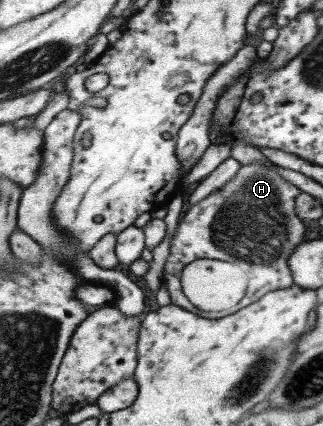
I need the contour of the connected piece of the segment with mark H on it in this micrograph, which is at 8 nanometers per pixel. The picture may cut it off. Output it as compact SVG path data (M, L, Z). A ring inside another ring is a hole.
M254 161L241 164L229 183L190 206L180 217L162 273L162 282L172 304L201 317L217 319L255 304L267 293L293 287L293 271L288 261L304 242L307 231L296 212L296 200L302 192L299 186L283 179L276 167ZM203 258L230 261L244 267L250 281L247 294L240 303L225 311L211 312L198 309L186 297L182 288L183 270L189 263Z

